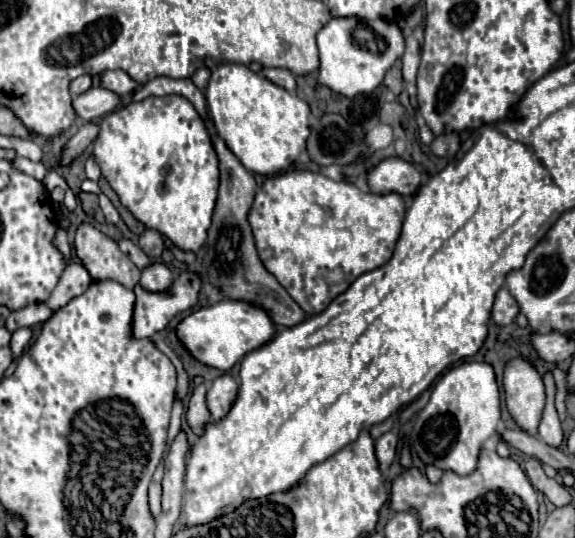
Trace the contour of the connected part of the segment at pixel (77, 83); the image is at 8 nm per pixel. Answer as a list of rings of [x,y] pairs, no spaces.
[[[81,75],[81,77],[77,77],[77,79],[71,81],[69,91],[71,91],[73,95],[79,95],[79,93],[87,91],[89,87],[91,87],[91,77],[89,77],[89,75]]]

